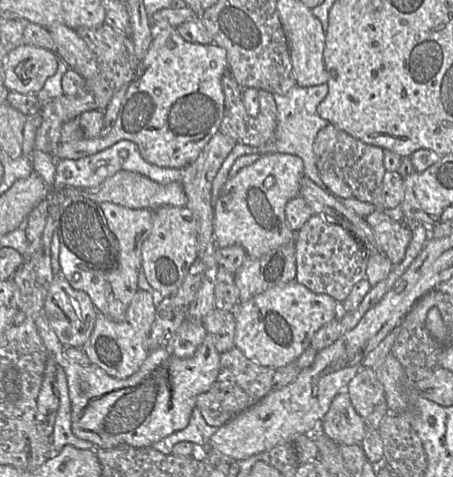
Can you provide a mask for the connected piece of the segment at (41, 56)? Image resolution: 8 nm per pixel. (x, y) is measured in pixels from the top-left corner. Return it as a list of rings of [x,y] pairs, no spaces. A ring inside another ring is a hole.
[[[34,45],[13,49],[5,60],[5,86],[10,92],[37,94],[60,63],[56,52]]]

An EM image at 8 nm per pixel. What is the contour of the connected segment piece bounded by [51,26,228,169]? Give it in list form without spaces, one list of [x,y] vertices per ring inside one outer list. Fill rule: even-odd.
[[[176,27],[156,30],[151,44],[127,86],[117,117],[105,136],[60,142],[52,151],[56,160],[79,159],[96,154],[121,140],[129,140],[138,147],[142,158],[150,164],[183,169],[194,161],[203,147],[217,133],[223,117],[224,95],[221,79],[228,71],[226,50],[215,43],[192,43],[184,40]]]

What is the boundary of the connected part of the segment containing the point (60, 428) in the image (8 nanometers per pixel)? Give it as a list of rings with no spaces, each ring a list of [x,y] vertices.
[[[62,368],[56,370],[56,388],[59,396],[59,407],[55,419],[51,453],[57,454],[64,446],[73,446],[83,450],[96,450],[96,446],[76,437],[71,428],[71,404],[68,393],[67,379]]]

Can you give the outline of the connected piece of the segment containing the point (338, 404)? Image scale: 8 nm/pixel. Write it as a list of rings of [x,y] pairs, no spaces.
[[[346,390],[333,398],[321,420],[320,431],[338,444],[361,445],[367,428]]]

